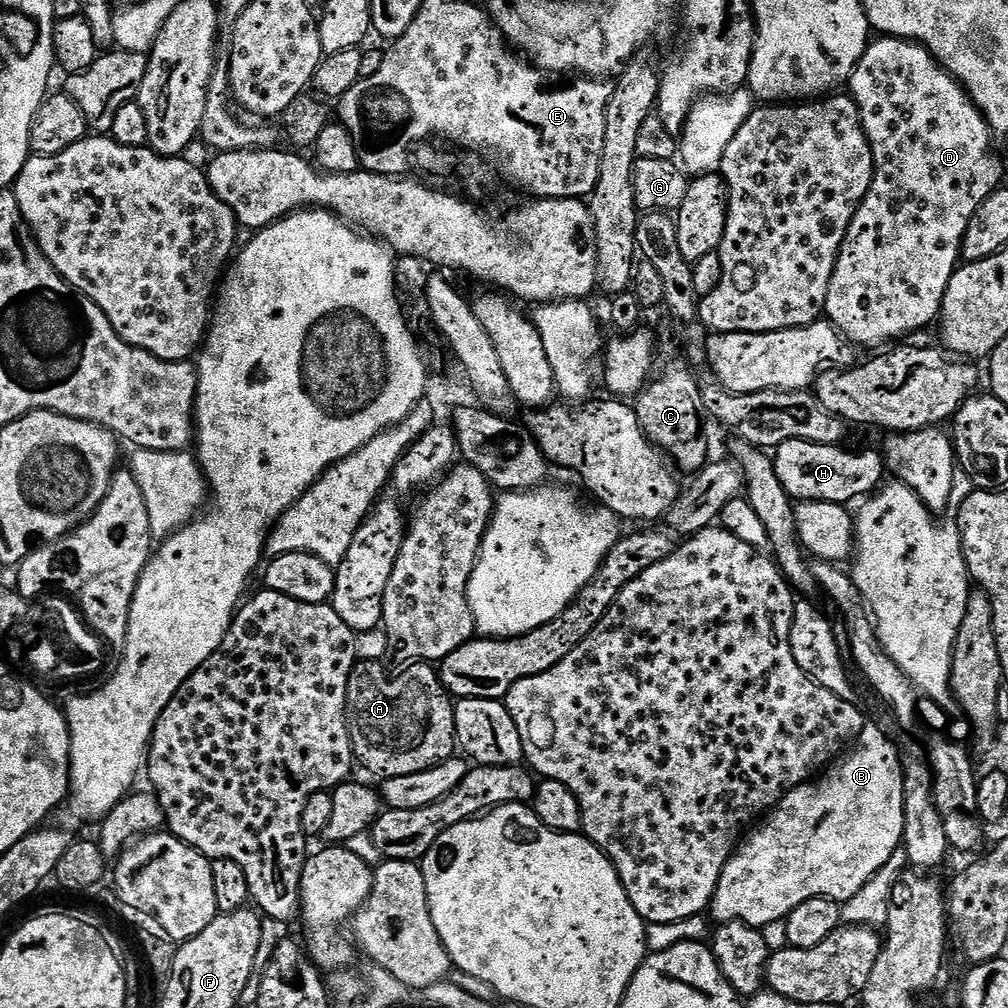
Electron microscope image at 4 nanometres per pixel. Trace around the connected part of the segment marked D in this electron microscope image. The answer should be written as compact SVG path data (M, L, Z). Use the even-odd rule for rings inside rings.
M894 36L873 39L852 72L851 84L850 95L858 106L860 121L864 127L866 138L870 142L874 170L872 171L870 190L858 206L848 227L846 238L840 247L840 253L834 266L834 274L830 278L830 286L826 294L824 316L829 324L836 327L836 331L844 337L847 343L853 346L861 344L864 348L877 347L876 349L879 349L881 346L888 346L896 342L891 342L891 340L896 340L899 336L906 335L907 332L916 332L919 328L926 327L931 320L933 323L939 317L940 307L946 294L946 286L962 260L960 243L964 241L966 226L970 222L970 218L974 218L978 206L982 202L986 202L989 194L1001 187L999 160L1001 157L994 151L992 131L989 130L983 114L976 109L976 103L968 97L968 91L930 55L926 48L923 48L921 44L915 44L913 40L898 40Z

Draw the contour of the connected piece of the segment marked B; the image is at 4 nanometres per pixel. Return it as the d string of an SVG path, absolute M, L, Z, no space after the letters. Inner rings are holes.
M872 722L865 723L862 734L835 763L823 769L819 775L809 780L807 784L800 784L794 790L787 792L785 796L780 799L780 803L777 804L771 812L767 813L763 823L753 827L751 831L743 837L742 843L737 847L736 851L732 853L732 857L728 859L726 866L722 870L722 878L718 882L716 893L710 905L710 916L713 916L716 922L720 924L729 924L731 920L740 920L744 924L750 925L751 928L762 929L767 923L787 920L794 909L798 906L802 906L802 902L806 902L810 898L824 896L828 900L837 902L847 902L850 898L854 898L854 894L858 894L862 891L866 886L866 882L870 882L870 878L874 878L874 874L878 874L878 870L882 870L882 866L889 864L897 853L901 851L904 838L903 781L904 766L902 763L902 755L900 756L899 750L892 745L891 738L888 737L878 725L872 724Z

